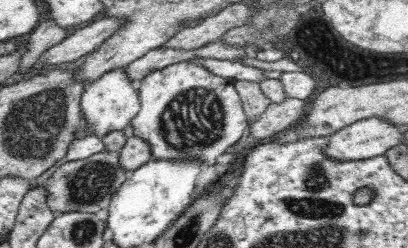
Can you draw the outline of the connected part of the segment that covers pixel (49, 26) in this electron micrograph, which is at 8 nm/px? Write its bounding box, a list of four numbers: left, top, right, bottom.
[18,19,70,73]

